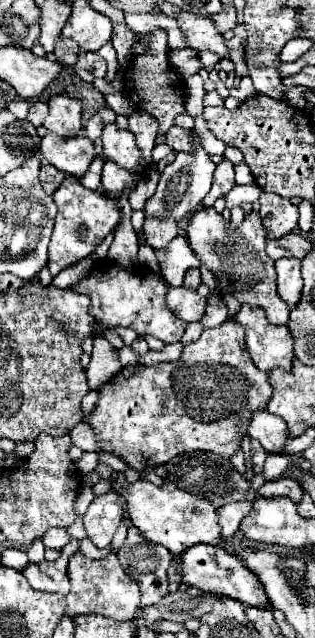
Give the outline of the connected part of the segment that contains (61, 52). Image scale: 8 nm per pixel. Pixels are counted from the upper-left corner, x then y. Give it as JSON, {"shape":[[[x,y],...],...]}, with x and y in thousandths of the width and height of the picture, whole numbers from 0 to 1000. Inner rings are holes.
{"shape":[[[184,58],[178,61],[171,89],[178,89],[184,99],[197,99],[197,102],[235,102],[241,92],[248,92],[248,83],[254,83],[254,74],[248,74],[241,64],[210,61],[210,58]]]}

